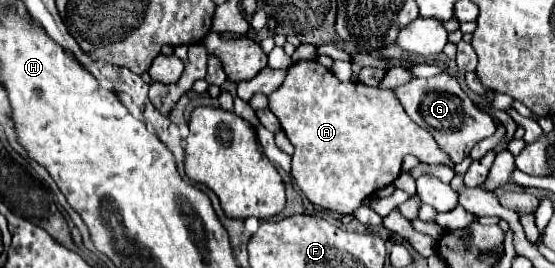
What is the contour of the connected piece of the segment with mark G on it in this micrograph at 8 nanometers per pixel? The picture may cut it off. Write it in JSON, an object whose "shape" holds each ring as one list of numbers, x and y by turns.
{"shape":[[440,73,430,79,412,79,400,87,394,87,392,91,396,99,402,103,402,107,406,109,408,117,416,125,422,125,424,129,428,129,438,141,440,149,446,151,454,163,460,163,464,157,468,157,470,149,478,141,494,135,496,131,492,117,480,111,472,103,472,99,462,91,458,81,448,73]]}

